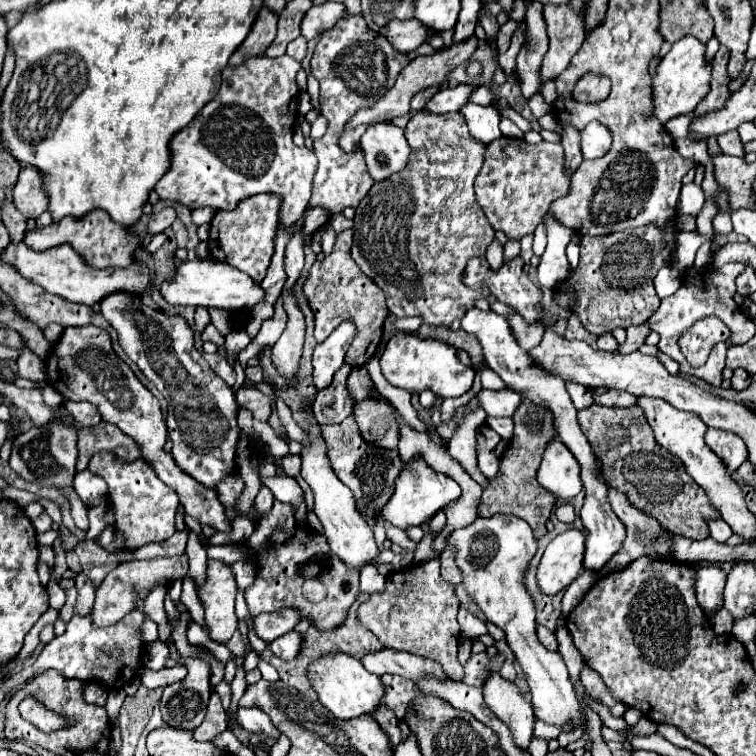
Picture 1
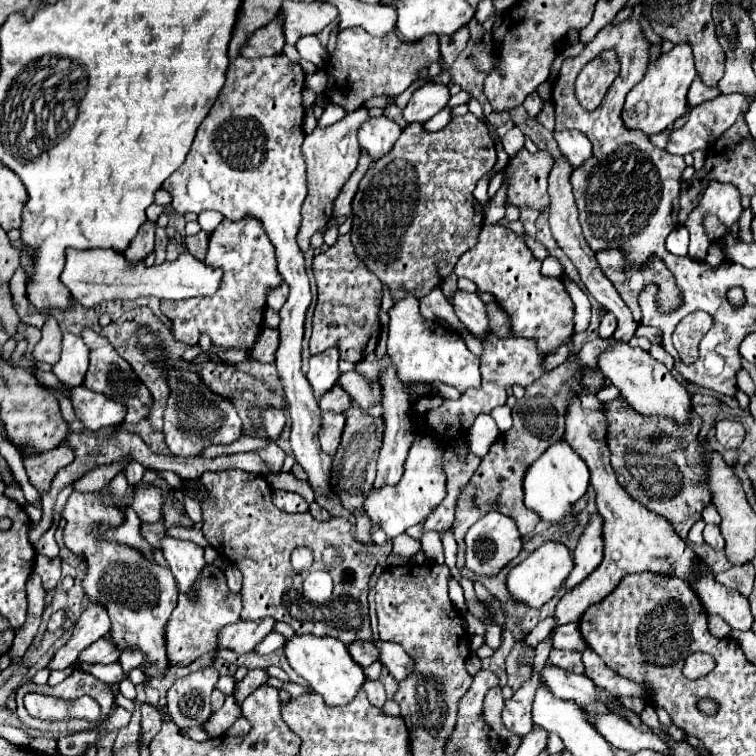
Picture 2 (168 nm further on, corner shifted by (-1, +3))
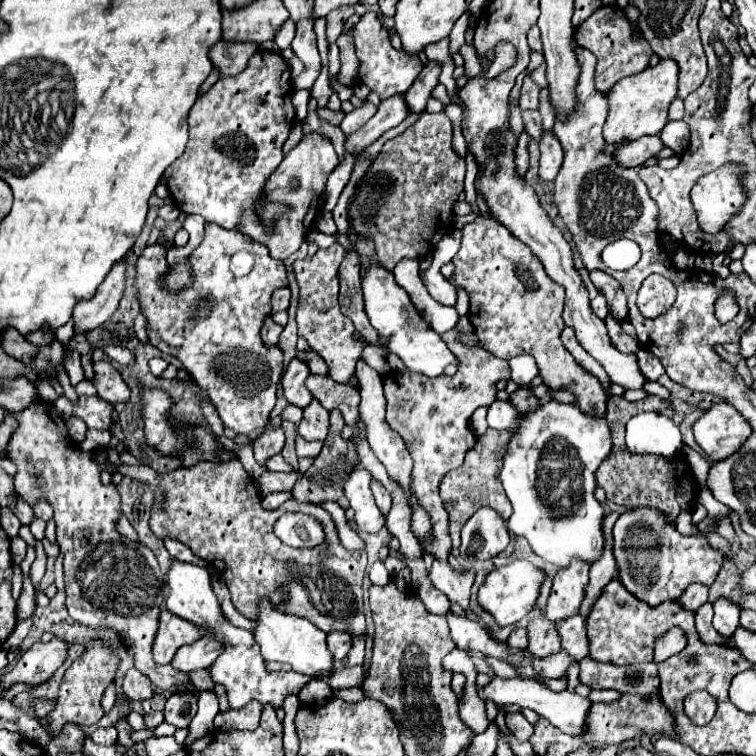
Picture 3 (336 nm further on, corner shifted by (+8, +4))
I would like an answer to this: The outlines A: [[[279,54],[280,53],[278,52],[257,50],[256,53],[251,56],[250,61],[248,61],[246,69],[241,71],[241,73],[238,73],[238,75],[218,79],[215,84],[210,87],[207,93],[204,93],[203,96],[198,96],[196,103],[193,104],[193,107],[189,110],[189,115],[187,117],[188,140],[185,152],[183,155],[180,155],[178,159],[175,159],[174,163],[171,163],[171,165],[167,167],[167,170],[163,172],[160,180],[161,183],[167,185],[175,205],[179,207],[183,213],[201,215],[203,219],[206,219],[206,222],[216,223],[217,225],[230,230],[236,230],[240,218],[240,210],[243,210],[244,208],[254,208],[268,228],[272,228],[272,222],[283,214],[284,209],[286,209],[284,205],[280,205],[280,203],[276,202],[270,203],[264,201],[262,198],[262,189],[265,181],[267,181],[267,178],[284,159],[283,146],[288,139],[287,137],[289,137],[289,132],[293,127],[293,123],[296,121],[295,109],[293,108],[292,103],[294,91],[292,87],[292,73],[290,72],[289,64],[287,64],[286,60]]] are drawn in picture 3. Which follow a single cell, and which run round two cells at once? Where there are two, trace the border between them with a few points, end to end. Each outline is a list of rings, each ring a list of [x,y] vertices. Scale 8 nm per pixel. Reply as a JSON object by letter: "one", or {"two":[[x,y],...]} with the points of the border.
{"A":"one"}

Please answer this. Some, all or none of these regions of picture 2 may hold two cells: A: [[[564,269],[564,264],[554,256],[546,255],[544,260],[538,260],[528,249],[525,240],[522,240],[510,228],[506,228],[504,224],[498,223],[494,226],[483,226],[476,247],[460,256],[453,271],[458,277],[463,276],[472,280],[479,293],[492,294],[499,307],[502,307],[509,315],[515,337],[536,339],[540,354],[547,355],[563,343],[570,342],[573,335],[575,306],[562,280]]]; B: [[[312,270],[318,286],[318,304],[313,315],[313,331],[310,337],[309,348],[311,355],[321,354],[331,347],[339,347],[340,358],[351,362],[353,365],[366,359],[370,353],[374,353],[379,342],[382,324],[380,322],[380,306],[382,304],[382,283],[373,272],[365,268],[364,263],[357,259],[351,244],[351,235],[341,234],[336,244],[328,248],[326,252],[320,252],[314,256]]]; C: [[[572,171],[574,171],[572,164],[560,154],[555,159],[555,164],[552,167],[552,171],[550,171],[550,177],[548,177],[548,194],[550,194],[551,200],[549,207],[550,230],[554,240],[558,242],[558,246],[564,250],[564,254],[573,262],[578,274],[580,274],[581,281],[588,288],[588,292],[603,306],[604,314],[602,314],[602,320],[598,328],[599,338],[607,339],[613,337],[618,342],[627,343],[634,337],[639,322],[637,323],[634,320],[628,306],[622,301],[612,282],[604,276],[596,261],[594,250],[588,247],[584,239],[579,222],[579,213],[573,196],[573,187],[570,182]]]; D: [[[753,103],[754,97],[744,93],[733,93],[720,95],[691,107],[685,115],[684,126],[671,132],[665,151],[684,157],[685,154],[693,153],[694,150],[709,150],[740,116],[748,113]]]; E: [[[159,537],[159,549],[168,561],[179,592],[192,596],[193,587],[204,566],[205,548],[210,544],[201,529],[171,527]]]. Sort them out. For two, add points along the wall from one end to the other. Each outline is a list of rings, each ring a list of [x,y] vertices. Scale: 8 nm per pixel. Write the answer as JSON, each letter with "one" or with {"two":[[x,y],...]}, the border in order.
{"A":{"two":[[541,260],[540,271],[549,278],[559,278],[561,280]]},"B":"one","C":{"two":[[604,312],[610,312],[616,319],[613,336]]},"D":"one","E":{"two":[[165,533],[183,540],[193,541],[204,549]]}}

